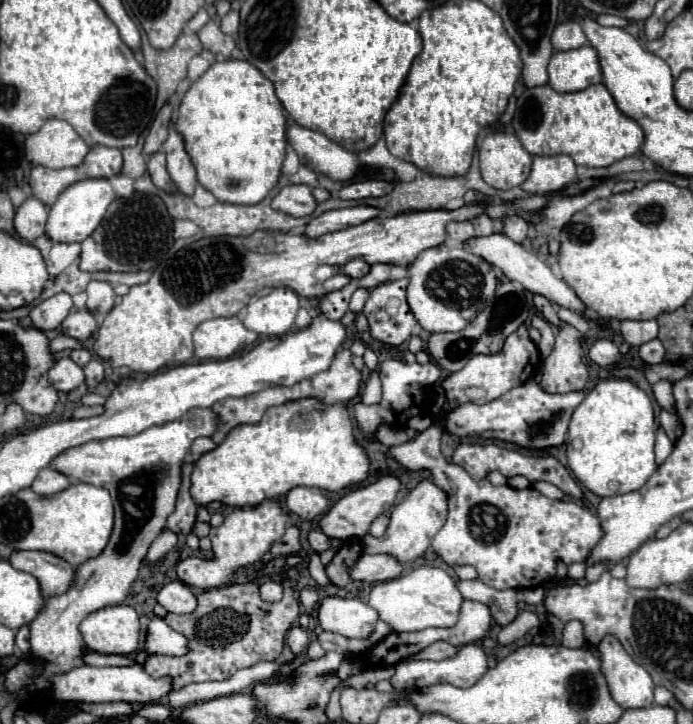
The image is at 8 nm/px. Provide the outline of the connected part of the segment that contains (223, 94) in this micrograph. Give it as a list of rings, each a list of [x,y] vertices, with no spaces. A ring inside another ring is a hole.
[[[246,60],[214,62],[184,94],[176,132],[184,138],[184,148],[196,168],[198,182],[216,196],[218,202],[258,204],[278,184],[282,160],[286,156],[286,118],[280,100],[274,94],[274,84]]]

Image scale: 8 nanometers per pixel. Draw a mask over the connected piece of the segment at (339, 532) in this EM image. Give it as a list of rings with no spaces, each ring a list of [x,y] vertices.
[[[382,476],[378,478],[376,482],[368,484],[368,486],[362,486],[362,488],[356,488],[352,490],[350,494],[346,494],[344,498],[340,498],[320,520],[320,528],[326,536],[330,538],[338,538],[338,540],[346,540],[346,538],[352,538],[352,536],[366,536],[368,530],[370,530],[370,524],[384,512],[392,510],[396,498],[398,498],[398,492],[402,488],[402,482],[400,478],[396,476]]]

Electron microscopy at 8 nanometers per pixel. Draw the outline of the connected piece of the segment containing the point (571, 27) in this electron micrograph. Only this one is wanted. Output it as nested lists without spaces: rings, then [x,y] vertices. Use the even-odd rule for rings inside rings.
[[[572,20],[558,24],[556,30],[552,32],[552,46],[558,52],[580,48],[580,46],[584,46],[584,42],[586,42],[586,36],[584,36],[580,24],[572,22]]]

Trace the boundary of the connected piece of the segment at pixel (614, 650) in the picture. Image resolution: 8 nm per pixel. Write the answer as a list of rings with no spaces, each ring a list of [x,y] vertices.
[[[614,636],[598,644],[602,654],[602,672],[612,698],[622,708],[646,708],[654,704],[654,682],[650,674],[636,664]]]

